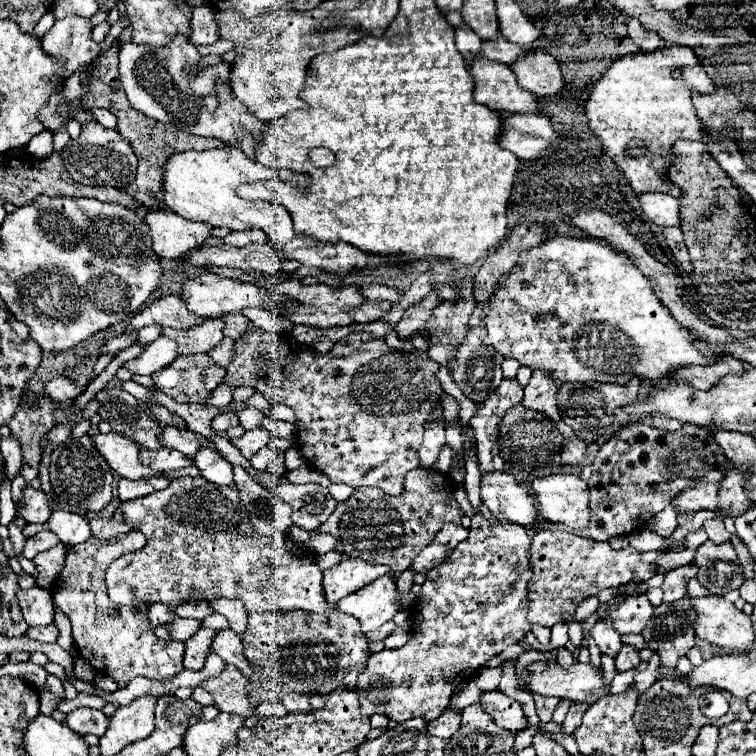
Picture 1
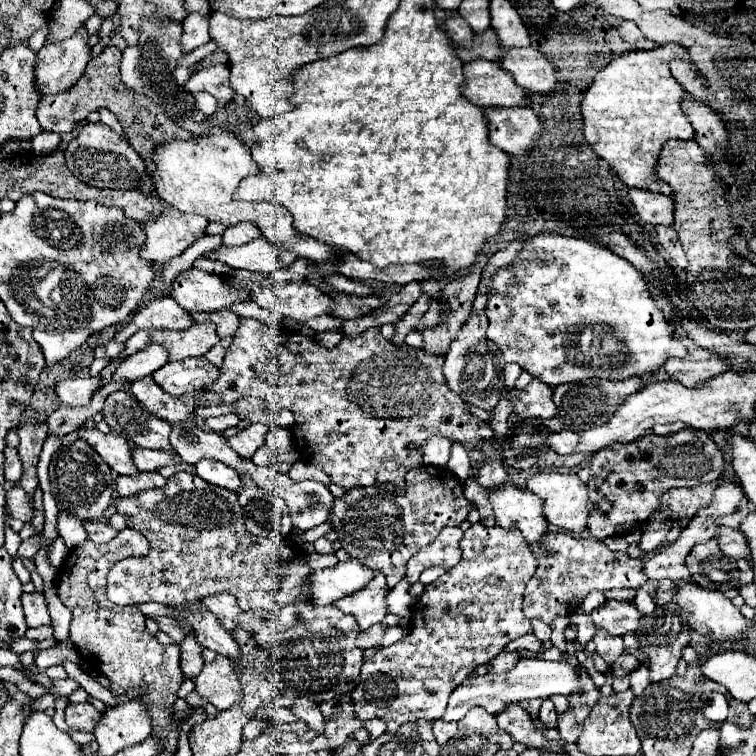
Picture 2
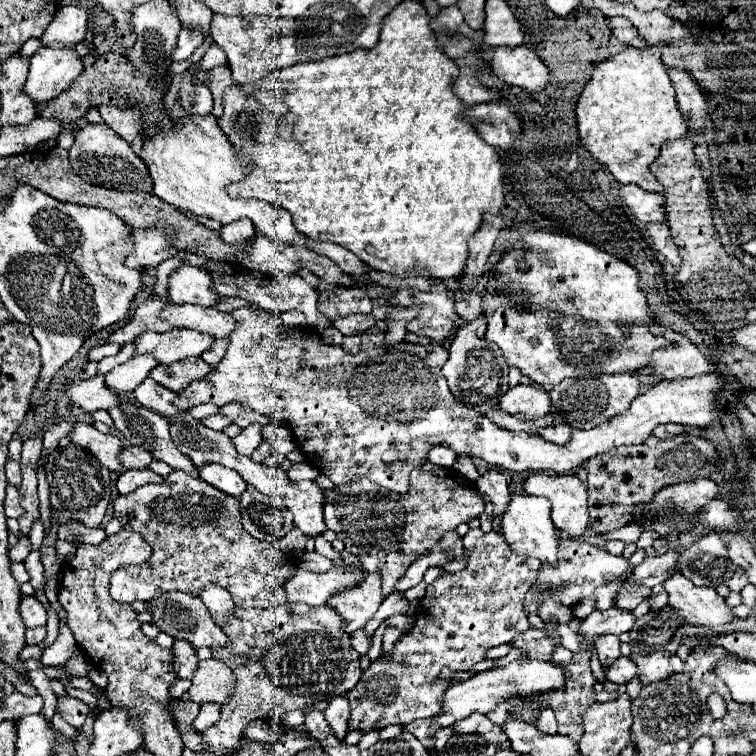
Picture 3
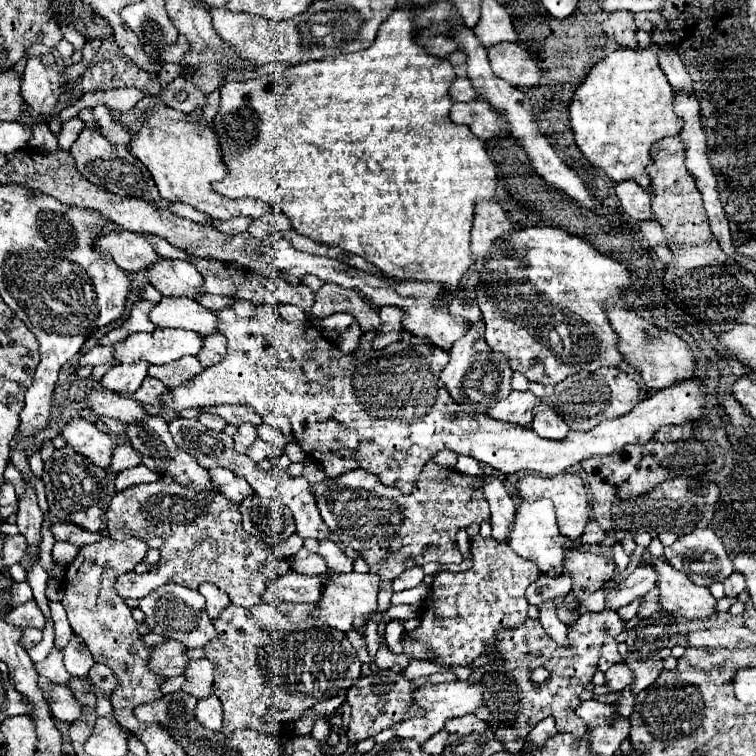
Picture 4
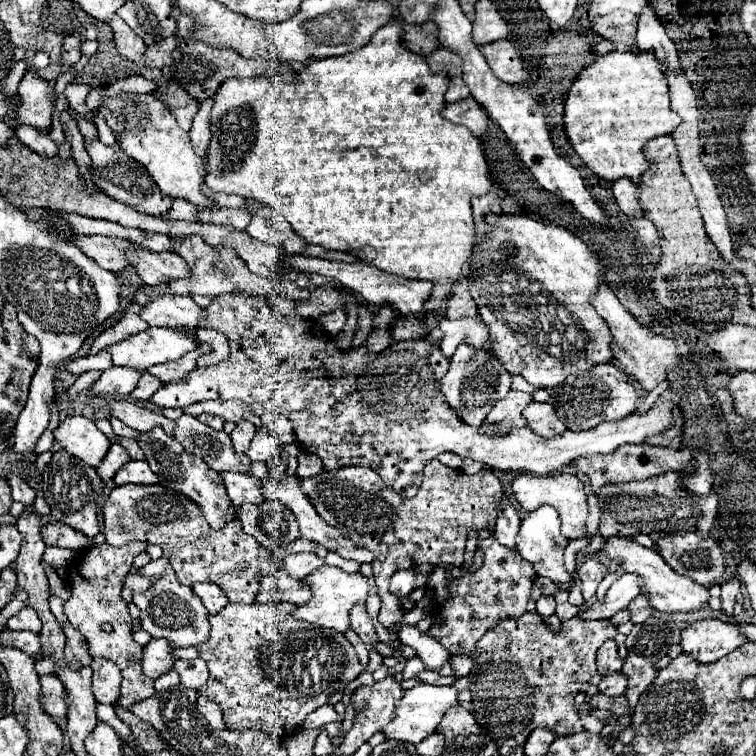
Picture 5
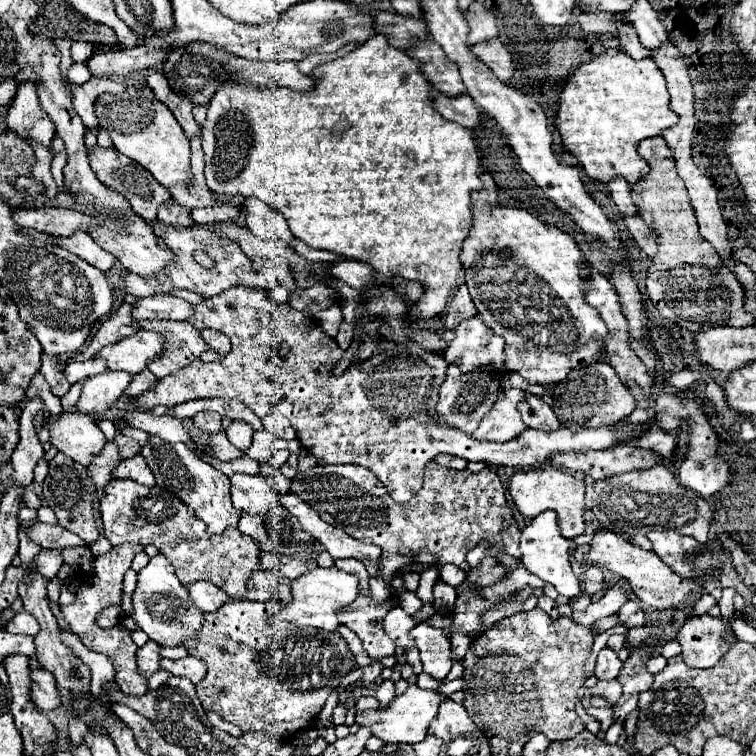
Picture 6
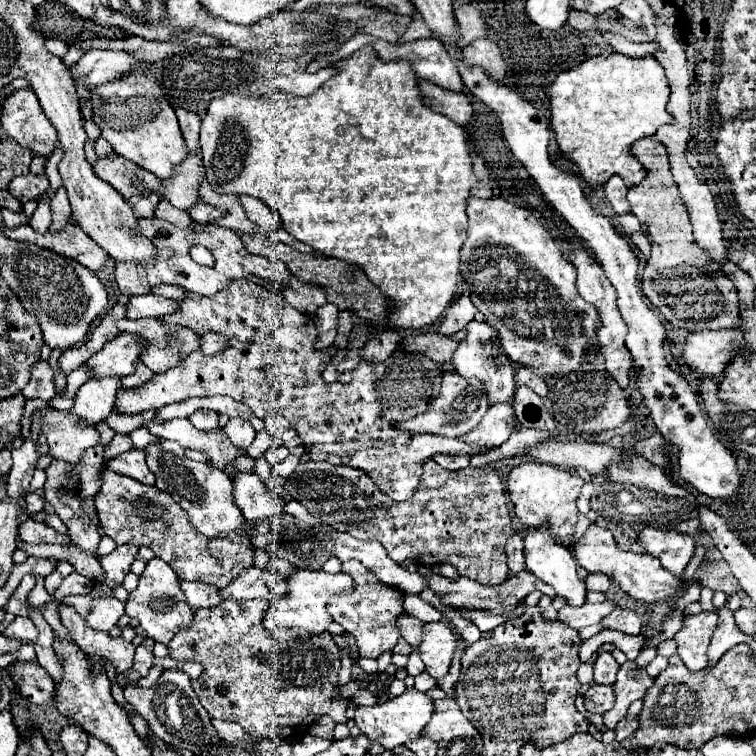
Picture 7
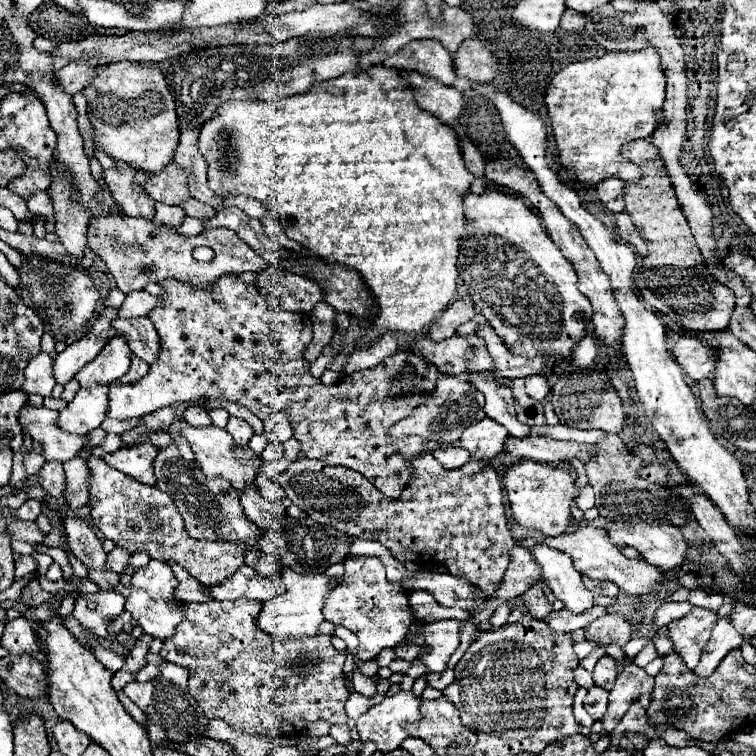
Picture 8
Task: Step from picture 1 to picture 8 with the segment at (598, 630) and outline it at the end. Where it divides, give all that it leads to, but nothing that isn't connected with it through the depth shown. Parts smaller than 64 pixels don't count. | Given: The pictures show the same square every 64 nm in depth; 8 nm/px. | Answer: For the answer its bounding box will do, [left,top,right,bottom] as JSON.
[594,656,618,690]

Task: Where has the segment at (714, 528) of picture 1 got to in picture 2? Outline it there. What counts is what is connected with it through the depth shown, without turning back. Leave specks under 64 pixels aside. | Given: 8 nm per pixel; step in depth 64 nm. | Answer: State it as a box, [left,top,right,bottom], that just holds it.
[716,526,748,558]

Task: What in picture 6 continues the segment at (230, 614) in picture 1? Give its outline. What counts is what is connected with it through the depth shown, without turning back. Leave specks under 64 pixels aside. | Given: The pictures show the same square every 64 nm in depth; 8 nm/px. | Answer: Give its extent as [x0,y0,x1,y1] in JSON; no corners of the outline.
[186,582,228,612]

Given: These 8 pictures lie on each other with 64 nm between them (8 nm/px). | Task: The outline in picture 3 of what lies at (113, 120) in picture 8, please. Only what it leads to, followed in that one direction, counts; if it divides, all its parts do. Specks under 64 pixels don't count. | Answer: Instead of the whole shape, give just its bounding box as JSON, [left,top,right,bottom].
[138,116,292,238]

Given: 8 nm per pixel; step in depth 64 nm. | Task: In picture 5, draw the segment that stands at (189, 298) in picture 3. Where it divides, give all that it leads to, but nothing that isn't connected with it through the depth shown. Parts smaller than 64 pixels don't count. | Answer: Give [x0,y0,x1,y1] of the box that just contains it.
[130,248,190,286]

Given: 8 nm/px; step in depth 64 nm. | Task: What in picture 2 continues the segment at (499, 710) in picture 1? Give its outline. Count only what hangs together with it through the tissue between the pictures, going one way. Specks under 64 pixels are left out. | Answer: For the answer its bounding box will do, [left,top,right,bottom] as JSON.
[496,702,562,750]

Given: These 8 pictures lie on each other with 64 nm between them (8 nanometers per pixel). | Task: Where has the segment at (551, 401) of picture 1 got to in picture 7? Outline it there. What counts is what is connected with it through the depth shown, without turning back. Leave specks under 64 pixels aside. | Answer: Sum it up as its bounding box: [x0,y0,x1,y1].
[464,402,518,446]

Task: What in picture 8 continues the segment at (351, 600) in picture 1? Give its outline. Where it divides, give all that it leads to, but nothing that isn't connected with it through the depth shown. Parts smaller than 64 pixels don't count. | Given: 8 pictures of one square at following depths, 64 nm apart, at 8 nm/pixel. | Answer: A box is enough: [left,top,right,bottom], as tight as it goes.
[258,568,344,636]

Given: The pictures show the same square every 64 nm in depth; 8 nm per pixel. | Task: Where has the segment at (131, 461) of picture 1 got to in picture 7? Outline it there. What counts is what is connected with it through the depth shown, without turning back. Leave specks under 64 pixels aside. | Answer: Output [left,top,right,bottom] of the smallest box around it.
[42,410,100,462]

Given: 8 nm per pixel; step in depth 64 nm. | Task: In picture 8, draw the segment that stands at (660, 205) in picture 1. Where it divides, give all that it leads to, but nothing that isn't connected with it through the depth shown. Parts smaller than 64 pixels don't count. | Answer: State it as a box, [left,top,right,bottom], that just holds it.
[596,176,624,212]

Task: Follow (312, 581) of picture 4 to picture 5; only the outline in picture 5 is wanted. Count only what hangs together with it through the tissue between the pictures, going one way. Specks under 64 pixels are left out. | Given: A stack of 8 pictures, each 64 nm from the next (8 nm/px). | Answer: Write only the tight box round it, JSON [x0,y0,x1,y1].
[256,570,312,604]

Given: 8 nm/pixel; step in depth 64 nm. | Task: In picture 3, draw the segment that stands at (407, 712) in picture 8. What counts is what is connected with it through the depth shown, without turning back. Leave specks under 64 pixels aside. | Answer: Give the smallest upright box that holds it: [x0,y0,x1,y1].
[404,660,566,750]

